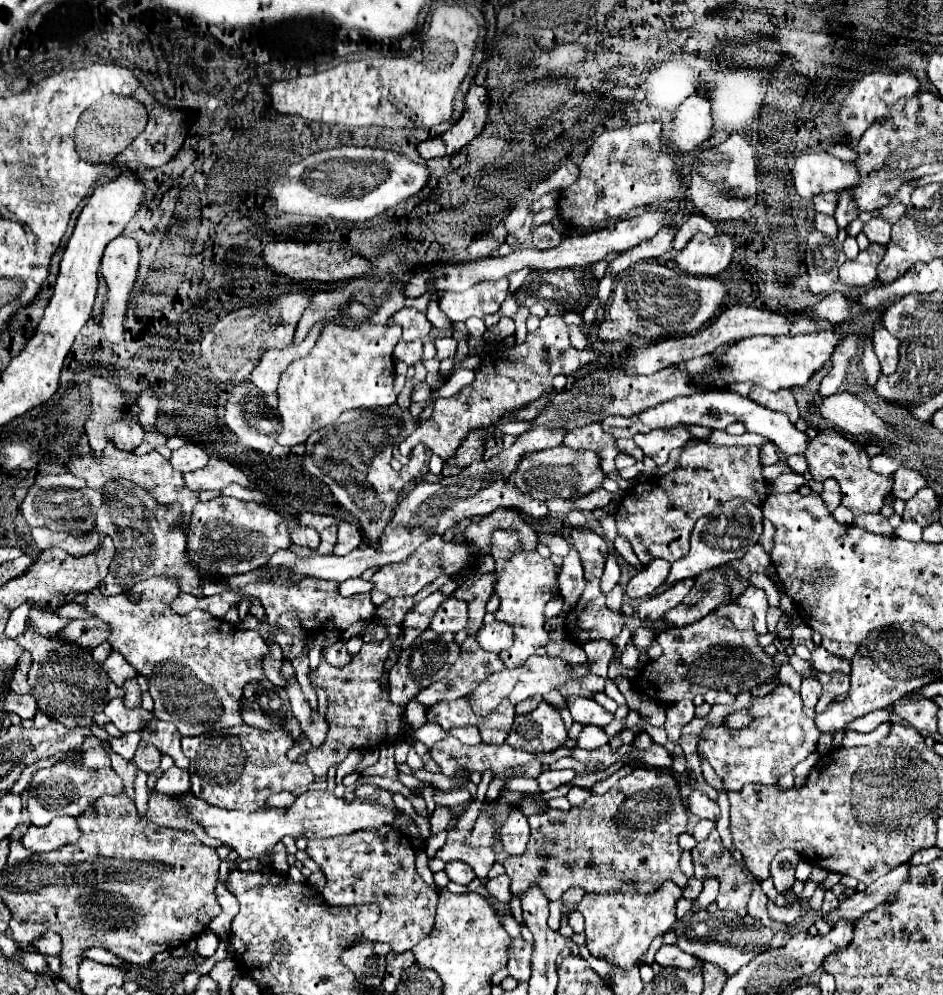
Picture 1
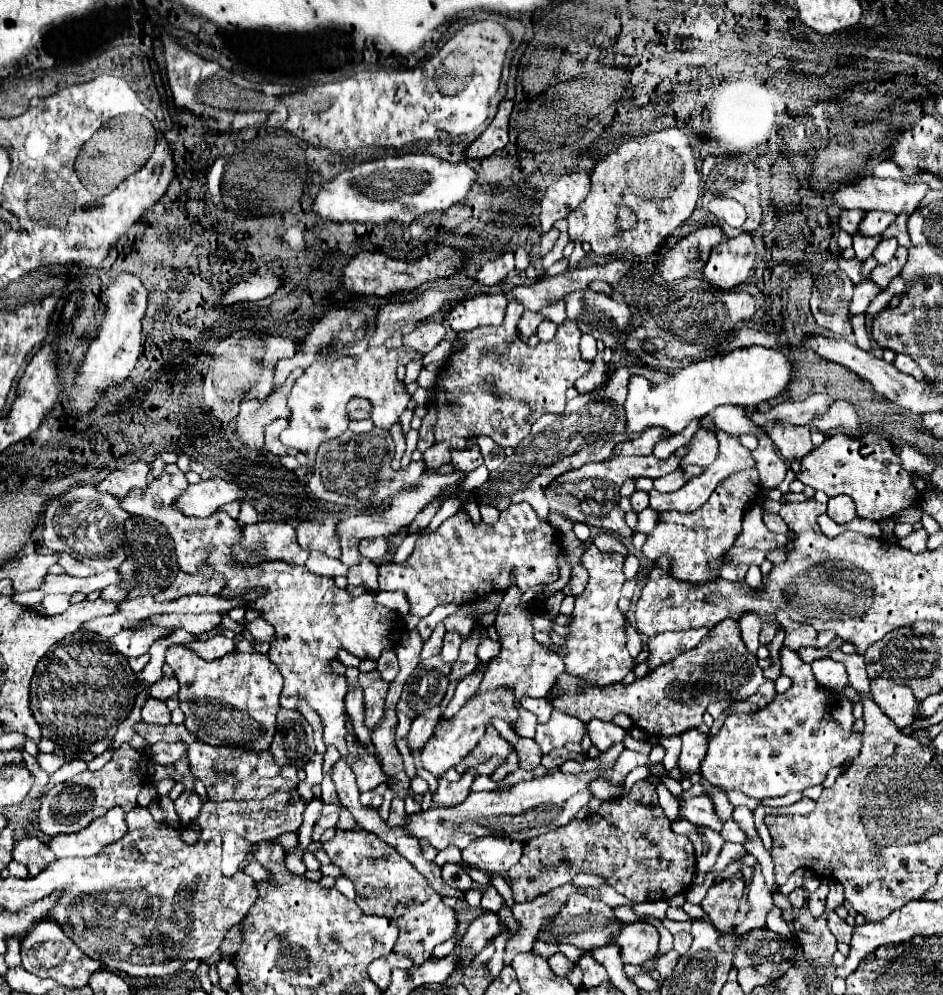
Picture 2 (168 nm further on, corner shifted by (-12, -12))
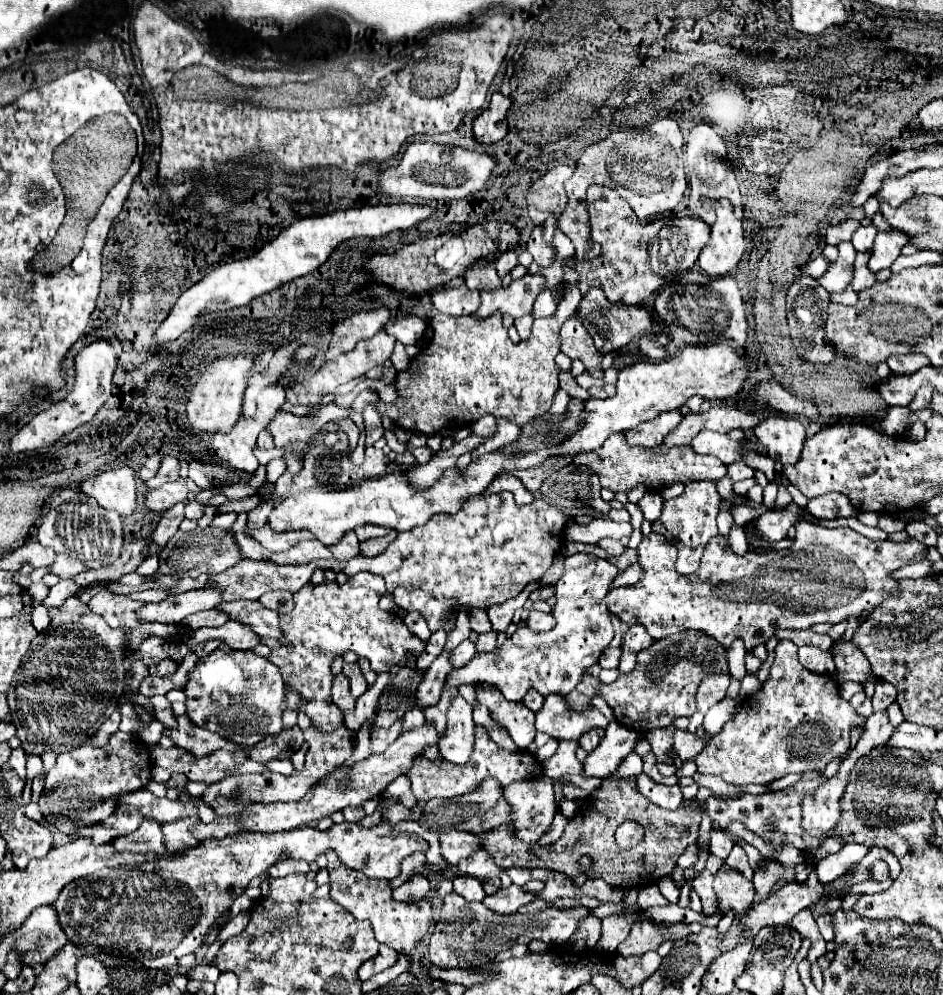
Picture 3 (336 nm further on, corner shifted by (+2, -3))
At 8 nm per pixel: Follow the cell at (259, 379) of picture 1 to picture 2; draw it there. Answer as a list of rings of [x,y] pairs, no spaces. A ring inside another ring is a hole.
[[[301,369],[293,371],[278,390],[274,390],[266,400],[244,400],[240,404],[240,414],[236,418],[238,438],[252,450],[260,450],[264,444],[264,426],[276,418],[289,418],[287,395],[303,374]]]

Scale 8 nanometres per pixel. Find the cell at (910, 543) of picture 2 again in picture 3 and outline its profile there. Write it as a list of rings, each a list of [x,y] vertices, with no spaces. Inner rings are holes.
[[[881,514],[878,527],[889,534],[892,532],[904,531],[904,527],[906,527],[906,525],[904,525],[904,523],[900,523],[900,521],[893,520],[889,515],[885,516],[885,514]]]

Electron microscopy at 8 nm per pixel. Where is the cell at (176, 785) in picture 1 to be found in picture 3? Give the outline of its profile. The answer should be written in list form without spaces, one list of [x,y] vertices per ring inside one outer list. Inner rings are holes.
[[[180,819],[178,823],[166,823],[166,827],[162,827],[164,845],[168,853],[176,857],[180,851],[198,845],[194,835],[190,835],[190,827],[194,827],[194,823],[198,823],[198,819]]]

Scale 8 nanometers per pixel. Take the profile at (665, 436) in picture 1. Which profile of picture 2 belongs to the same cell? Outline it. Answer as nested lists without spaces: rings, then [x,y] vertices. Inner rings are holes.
[[[698,430],[690,442],[686,444],[688,452],[682,456],[682,466],[686,464],[698,464],[698,466],[708,466],[714,462],[714,458],[718,456],[718,440],[716,436],[712,436],[712,432],[702,432]]]

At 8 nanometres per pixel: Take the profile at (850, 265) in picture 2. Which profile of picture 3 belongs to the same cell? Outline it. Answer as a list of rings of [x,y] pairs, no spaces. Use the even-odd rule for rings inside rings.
[[[816,257],[814,261],[810,261],[804,269],[802,269],[802,277],[808,275],[808,277],[822,277],[828,269],[828,263],[824,261],[824,257]]]

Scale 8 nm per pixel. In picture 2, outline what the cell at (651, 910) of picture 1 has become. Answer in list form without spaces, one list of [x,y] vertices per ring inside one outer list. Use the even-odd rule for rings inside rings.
[[[622,924],[622,928],[618,932],[612,934],[612,944],[620,946],[620,958],[624,964],[636,964],[640,966],[642,962],[646,962],[648,958],[652,958],[658,952],[658,930],[652,924]]]

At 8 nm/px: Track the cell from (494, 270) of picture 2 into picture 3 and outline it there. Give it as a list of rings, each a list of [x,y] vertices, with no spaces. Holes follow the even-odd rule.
[[[478,263],[466,273],[466,283],[476,291],[494,291],[502,287],[494,263]]]

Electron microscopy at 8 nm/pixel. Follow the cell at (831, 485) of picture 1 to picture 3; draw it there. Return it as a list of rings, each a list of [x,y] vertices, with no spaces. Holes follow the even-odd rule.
[[[826,493],[808,501],[806,511],[818,519],[836,519],[836,517],[854,517],[856,509],[842,493]]]

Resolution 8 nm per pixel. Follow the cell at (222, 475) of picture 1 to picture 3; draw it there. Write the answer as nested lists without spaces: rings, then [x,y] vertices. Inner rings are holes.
[[[178,479],[174,483],[166,483],[160,489],[150,489],[146,493],[146,507],[150,511],[166,511],[172,505],[184,501],[188,497],[188,493],[198,493],[200,487],[192,481],[192,479]]]

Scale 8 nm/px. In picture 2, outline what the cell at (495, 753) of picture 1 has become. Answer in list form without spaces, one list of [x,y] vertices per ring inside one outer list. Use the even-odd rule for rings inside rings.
[[[488,726],[488,732],[484,734],[484,740],[480,740],[480,744],[464,758],[462,764],[456,766],[456,770],[462,774],[462,772],[466,772],[466,770],[472,768],[472,766],[490,760],[492,756],[502,756],[502,758],[506,758],[510,752],[514,752],[514,746],[512,746],[510,742],[506,742],[506,740],[494,730],[494,726]]]

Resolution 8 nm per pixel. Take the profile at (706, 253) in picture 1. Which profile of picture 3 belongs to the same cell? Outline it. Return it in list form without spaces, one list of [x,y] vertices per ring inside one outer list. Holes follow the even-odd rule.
[[[718,201],[716,223],[712,225],[710,241],[698,257],[698,267],[710,277],[726,275],[738,265],[744,247],[744,229],[742,223],[734,217],[732,205],[722,207],[722,203]]]

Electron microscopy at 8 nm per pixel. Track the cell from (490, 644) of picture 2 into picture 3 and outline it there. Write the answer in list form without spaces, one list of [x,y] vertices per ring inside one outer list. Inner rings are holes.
[[[466,639],[466,641],[462,641],[462,643],[450,653],[450,661],[452,661],[452,665],[458,669],[458,667],[464,667],[466,663],[470,663],[470,661],[474,659],[474,655],[476,655],[476,649],[474,649],[474,645]]]

